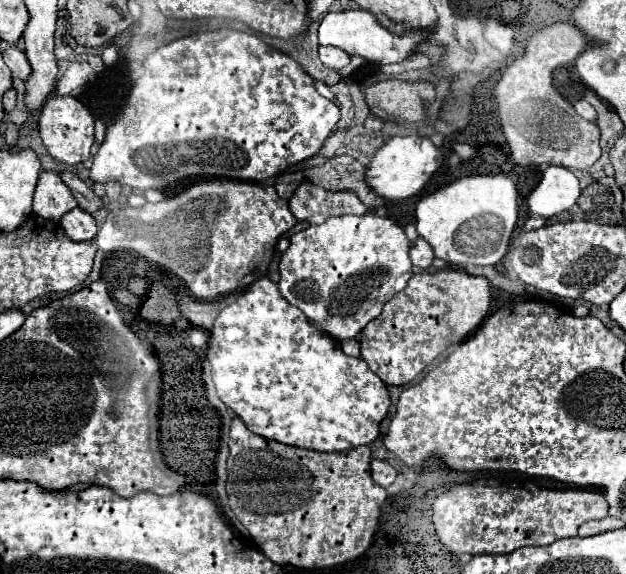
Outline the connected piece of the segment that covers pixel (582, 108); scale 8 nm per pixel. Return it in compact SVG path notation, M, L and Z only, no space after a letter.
M579 100L579 102L575 104L575 110L577 110L577 114L579 114L581 118L585 118L585 120L589 120L589 122L595 122L595 118L597 118L597 112L595 112L593 106L591 106L589 102L585 102L585 100Z

